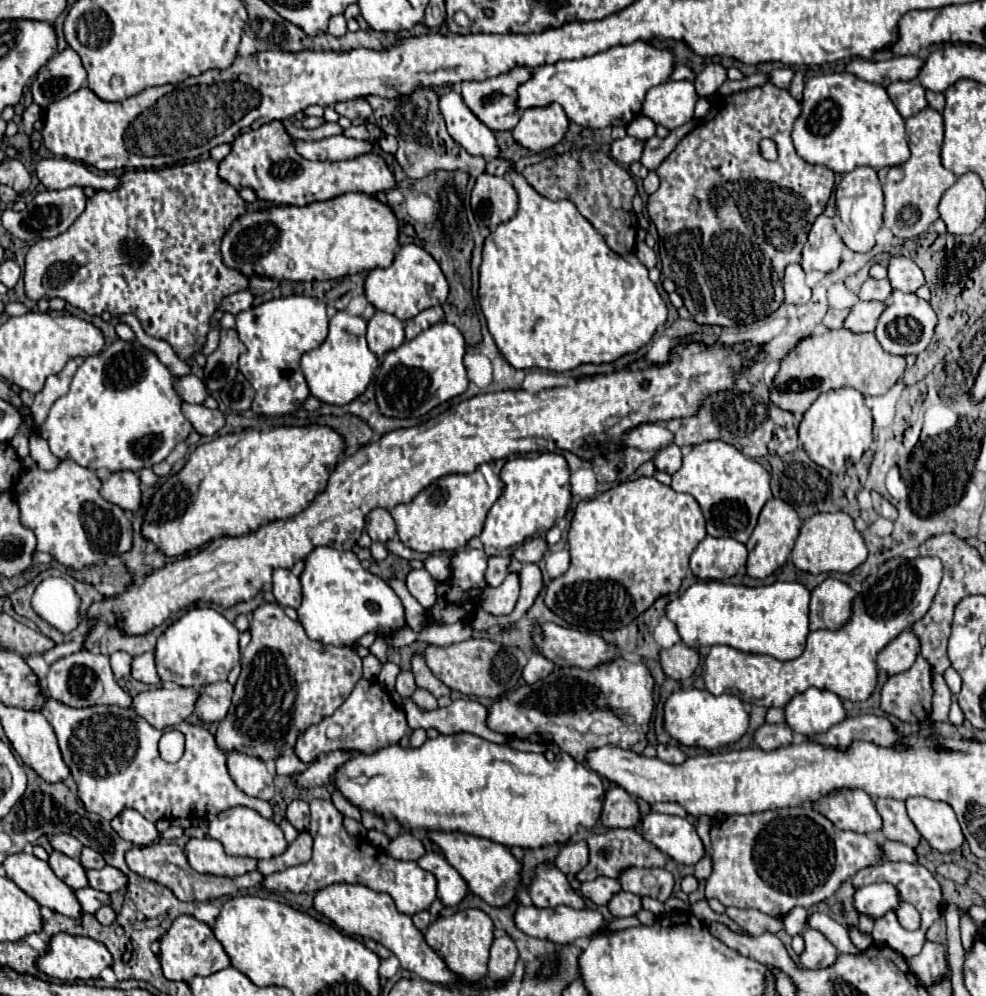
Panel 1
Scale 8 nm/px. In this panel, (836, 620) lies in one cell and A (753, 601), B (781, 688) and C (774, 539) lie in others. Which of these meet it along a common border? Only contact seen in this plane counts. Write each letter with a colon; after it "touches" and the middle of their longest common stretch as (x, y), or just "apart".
A: touches (808, 612)
B: touches (844, 623)
C: apart

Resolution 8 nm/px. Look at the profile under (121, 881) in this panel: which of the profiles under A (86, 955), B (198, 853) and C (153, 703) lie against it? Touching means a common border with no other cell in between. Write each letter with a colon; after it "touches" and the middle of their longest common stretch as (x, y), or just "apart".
A: apart
B: apart
C: apart

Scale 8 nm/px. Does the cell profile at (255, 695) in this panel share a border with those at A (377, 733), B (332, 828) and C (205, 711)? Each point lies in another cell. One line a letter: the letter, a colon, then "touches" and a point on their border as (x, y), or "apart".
A: touches (328, 715)
B: apart
C: touches (229, 706)

